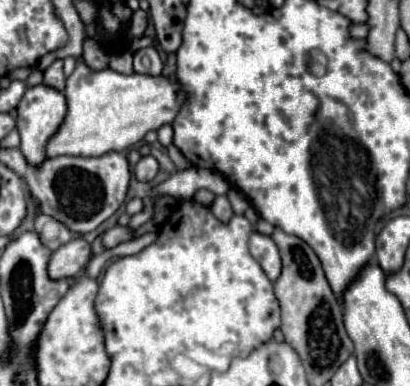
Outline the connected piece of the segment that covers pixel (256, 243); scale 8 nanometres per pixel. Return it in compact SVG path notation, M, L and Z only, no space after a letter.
M251 232L249 252L259 262L259 266L265 270L265 274L271 280L277 280L277 276L281 272L281 256L279 256L279 250L277 250L273 238L259 234L259 232Z

